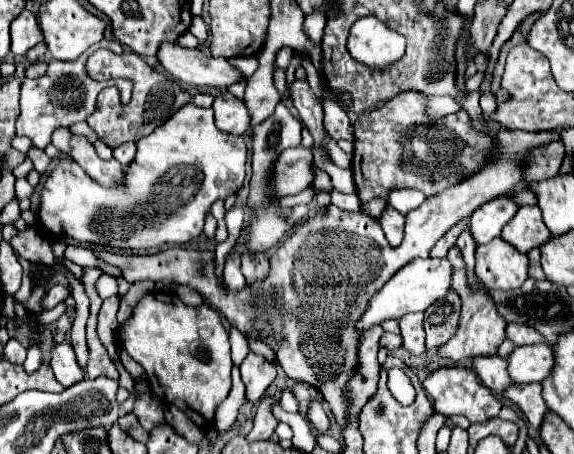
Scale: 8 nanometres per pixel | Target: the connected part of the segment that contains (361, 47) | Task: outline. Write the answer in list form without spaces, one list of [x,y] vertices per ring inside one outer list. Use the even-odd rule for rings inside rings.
[[[365,16],[353,24],[347,48],[365,66],[387,70],[405,54],[405,38],[389,30],[379,18]]]

